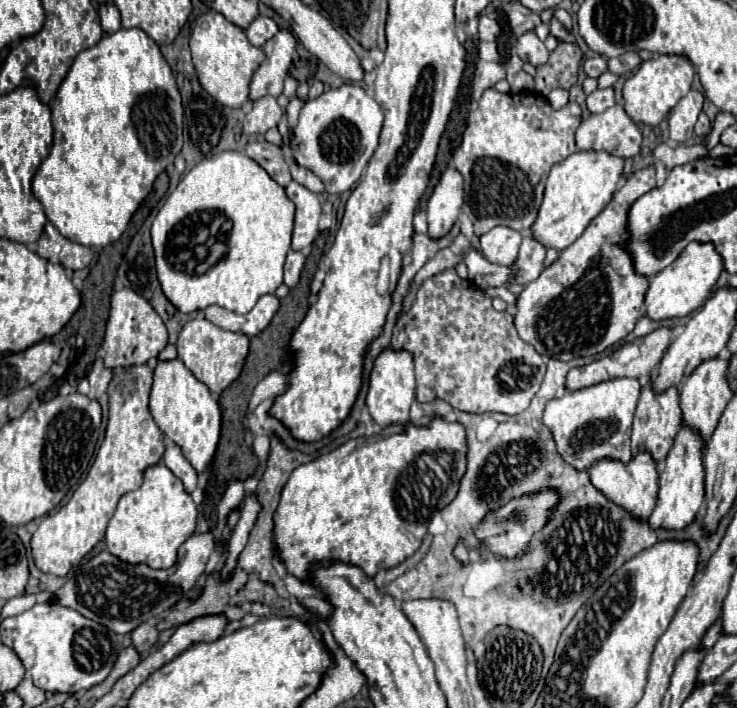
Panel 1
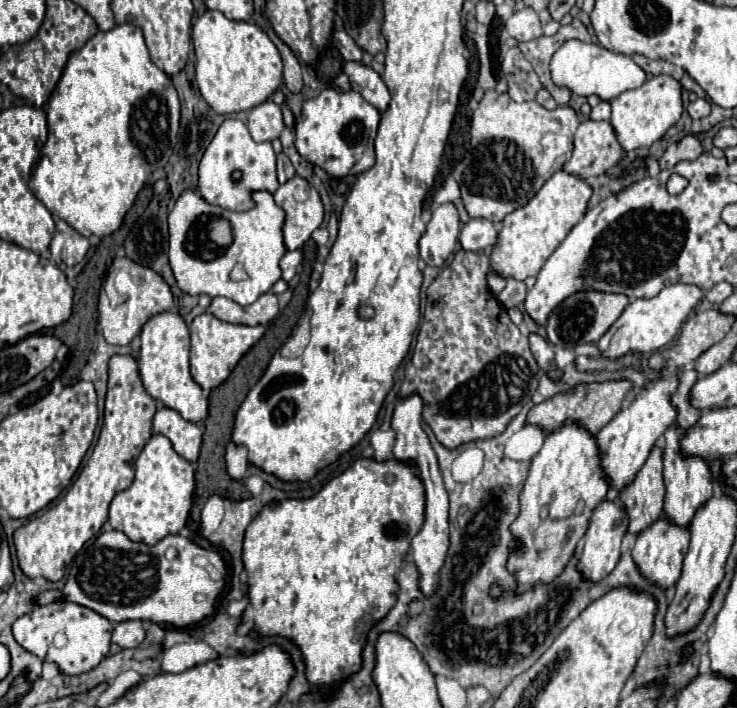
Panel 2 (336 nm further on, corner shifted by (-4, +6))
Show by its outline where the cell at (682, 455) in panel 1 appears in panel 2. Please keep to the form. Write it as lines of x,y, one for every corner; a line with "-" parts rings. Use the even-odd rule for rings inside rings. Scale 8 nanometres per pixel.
667,517
655,519
647,529
637,535
637,543
633,547
633,559
639,563
639,569
647,579
653,579
661,587
673,587
681,575
683,557
689,547
689,529
671,523

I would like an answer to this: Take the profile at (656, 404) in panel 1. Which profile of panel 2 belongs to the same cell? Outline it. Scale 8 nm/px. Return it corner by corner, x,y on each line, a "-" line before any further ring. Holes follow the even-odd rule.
653,447
649,459
639,469
635,479
621,489
621,503
627,507
629,531
639,533
651,519
659,517
665,499
665,479
663,479
663,451

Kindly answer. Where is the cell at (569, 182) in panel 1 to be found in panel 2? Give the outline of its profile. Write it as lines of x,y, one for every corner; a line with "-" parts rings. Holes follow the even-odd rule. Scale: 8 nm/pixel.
563,169
553,173
523,209
517,209
507,215
507,219
503,219
499,243
491,251
491,269
499,271
499,275
503,277
515,277
521,281
531,275
537,275
545,261
551,257
551,253
575,227
575,223
583,219
591,197
593,187
583,177
567,173

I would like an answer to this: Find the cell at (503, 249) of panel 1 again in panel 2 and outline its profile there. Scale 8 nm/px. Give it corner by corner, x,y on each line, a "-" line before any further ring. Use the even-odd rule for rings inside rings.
471,219
459,235
459,243
465,251
483,251
483,249
495,247
497,239
499,239
499,233
495,225
487,219

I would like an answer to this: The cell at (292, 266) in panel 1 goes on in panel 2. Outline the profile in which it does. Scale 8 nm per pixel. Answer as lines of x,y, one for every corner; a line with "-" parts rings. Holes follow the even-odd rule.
287,251
283,255
283,259
281,259
281,271
283,271
283,279
285,281
291,281
295,277
297,267
301,265
301,259
303,259
301,251

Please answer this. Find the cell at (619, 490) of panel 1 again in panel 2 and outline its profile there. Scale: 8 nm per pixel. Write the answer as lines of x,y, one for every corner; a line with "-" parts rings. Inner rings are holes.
603,499
603,503
599,503
591,515
591,523
589,523
589,529
585,533
585,543
583,543
583,549
581,549
581,559
579,559
579,569
583,571
583,575
591,581
599,581
603,577
607,577
619,557
621,557
621,541
627,533
627,513
625,513
625,507
619,499
615,501
609,501
609,499

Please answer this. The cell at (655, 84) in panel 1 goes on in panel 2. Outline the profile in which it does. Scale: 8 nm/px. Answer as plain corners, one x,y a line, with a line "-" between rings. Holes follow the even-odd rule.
655,75
655,77
647,79
641,87
623,91
617,99
611,101
611,105
613,105
611,125
617,133
617,139
623,145
623,149
631,151
631,149
639,149
639,147
651,147
681,117
681,111
683,111
681,83
677,79
673,79
671,75

